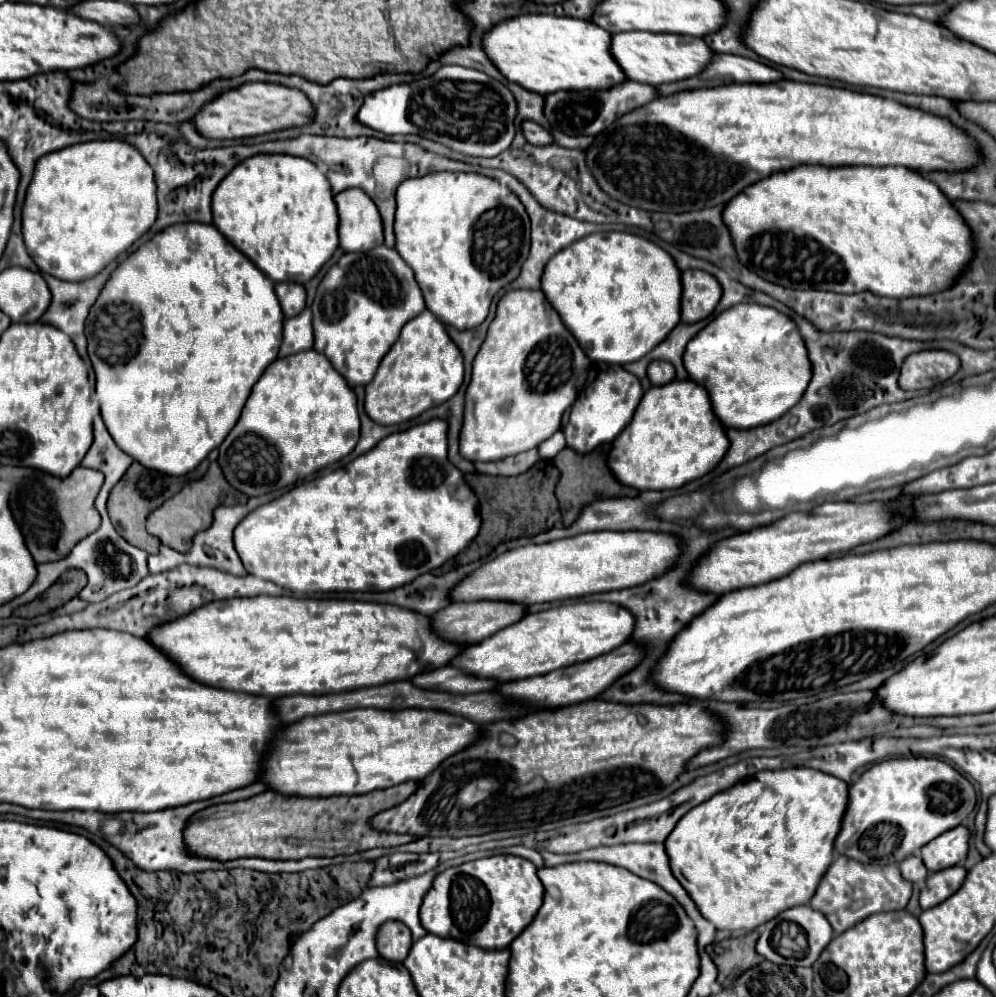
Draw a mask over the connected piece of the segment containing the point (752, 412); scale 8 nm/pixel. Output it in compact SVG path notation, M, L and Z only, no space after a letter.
M736 304L718 314L688 342L684 362L690 380L708 390L712 410L724 428L756 428L778 420L800 400L812 378L808 352L796 324L778 310L760 304Z

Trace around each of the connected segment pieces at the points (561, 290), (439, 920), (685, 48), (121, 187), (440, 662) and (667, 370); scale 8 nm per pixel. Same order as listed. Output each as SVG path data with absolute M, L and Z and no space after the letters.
M626 232L592 234L560 250L546 264L542 292L592 362L636 362L680 322L680 270L660 246Z
M490 856L474 862L464 862L460 866L446 868L440 872L432 888L426 892L420 910L420 922L426 932L432 932L442 938L452 938L458 942L466 942L472 946L480 946L486 950L508 948L510 942L530 924L538 908L542 906L544 886L536 876L536 866L520 856Z
M650 32L612 34L610 52L628 80L644 84L676 82L700 74L714 54L702 38L690 38L682 34L650 34Z
M94 140L56 150L38 162L22 206L22 238L34 264L54 278L86 280L98 274L108 262L128 250L156 220L154 174L142 154L120 140Z
M254 596L254 598L226 598L218 602L208 602L208 606L200 606L194 610L194 614L186 614L186 618L178 618L178 622L170 622L170 626L158 626L154 634L146 636L150 644L154 644L162 654L166 654L174 664L180 666L180 670L194 678L200 684L212 686L212 688L224 688L232 692L248 692L254 696L290 696L290 694L332 694L332 692L346 692L356 690L364 686L380 686L394 680L408 680L414 674L434 670L440 666L446 666L450 658L454 658L458 652L462 652L464 646L452 646L448 642L442 642L440 638L434 638L434 632L430 630L430 622L426 616L390 606L390 604L374 604L374 602L358 602L358 600L316 600L316 598L280 598L280 596Z
M662 360L650 362L650 366L648 366L648 380L652 382L652 386L668 384L670 380L674 380L674 366L670 362L662 362Z

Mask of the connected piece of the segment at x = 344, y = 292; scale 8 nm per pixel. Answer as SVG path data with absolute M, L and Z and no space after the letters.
M378 246L370 252L344 254L320 280L310 306L314 350L324 354L350 386L366 386L384 354L396 342L400 328L424 308L412 268L394 248Z

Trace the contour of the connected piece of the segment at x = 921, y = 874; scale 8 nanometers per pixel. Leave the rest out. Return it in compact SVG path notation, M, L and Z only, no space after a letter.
M910 856L910 858L902 860L902 862L898 864L898 868L900 868L902 878L906 878L906 880L912 882L912 884L922 884L924 878L926 878L926 874L928 874L928 870L926 870L926 866L922 864L920 856Z

